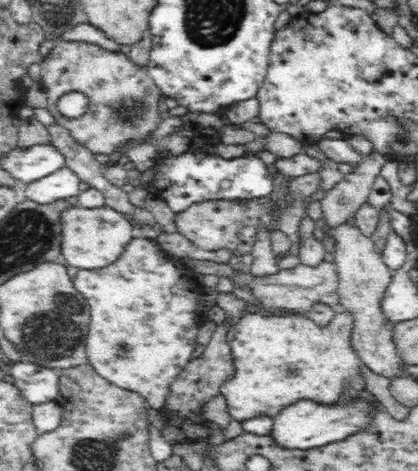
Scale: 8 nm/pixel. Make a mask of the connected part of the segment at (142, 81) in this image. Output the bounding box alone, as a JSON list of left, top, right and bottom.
[38,41,160,154]

